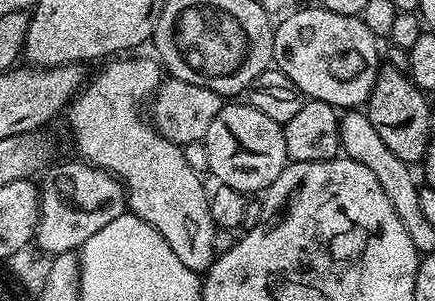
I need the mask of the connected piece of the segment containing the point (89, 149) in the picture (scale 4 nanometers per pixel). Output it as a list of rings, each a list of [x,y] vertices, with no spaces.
[[[143,54],[108,59],[102,65],[104,68],[92,80],[90,77],[76,92],[74,100],[65,112],[67,124],[71,127],[71,136],[75,139],[76,150],[79,151],[78,159],[94,164],[96,168],[103,168],[112,176],[118,176],[127,193],[130,215],[149,222],[149,226],[157,229],[165,238],[165,242],[173,246],[173,254],[181,258],[184,266],[203,274],[211,267],[217,255],[217,247],[215,248],[217,229],[211,217],[209,192],[208,189],[203,189],[204,177],[195,172],[193,166],[189,166],[189,162],[185,162],[182,147],[169,142],[169,138],[161,135],[155,125],[149,122],[144,109],[143,112],[139,109],[139,100],[150,101],[165,79],[164,69],[158,59],[150,55],[149,57],[139,55]]]

